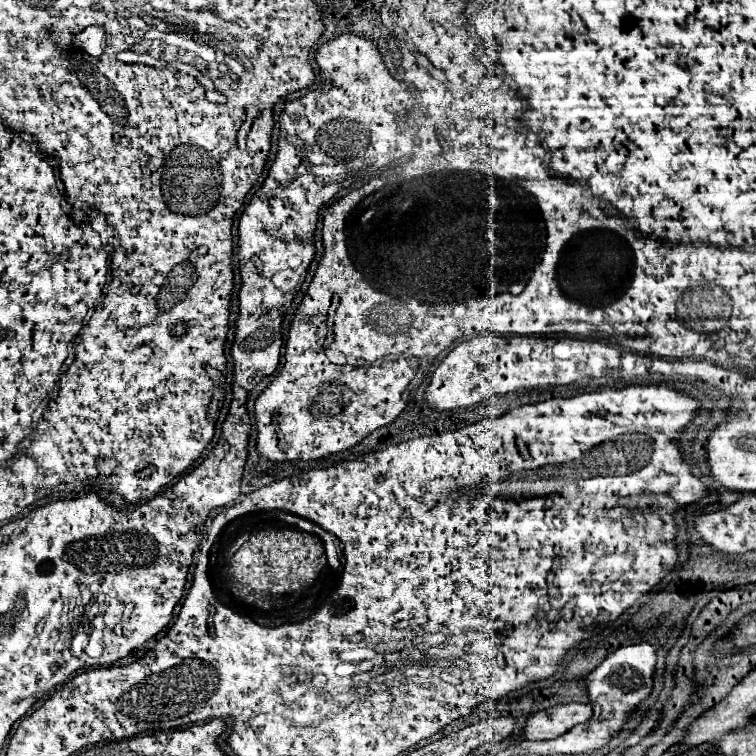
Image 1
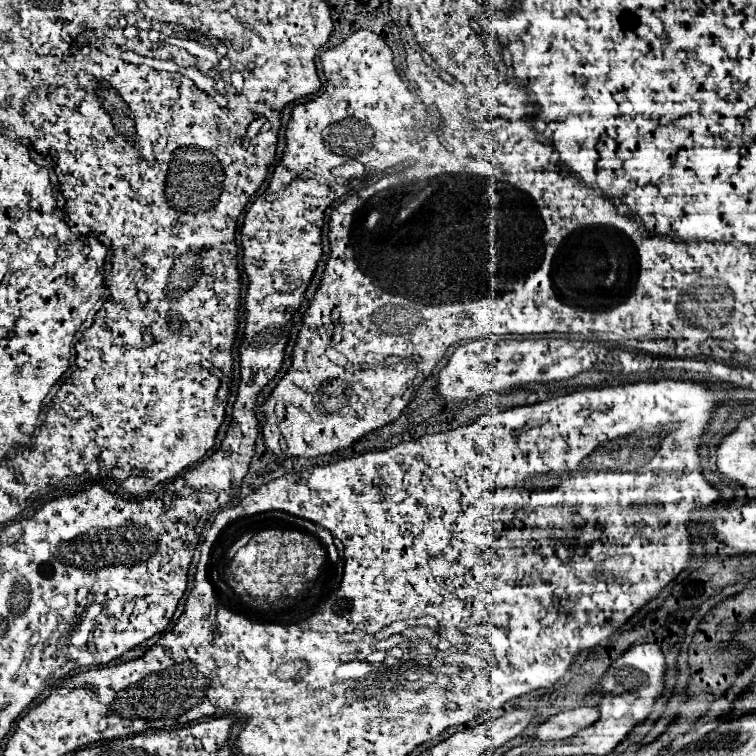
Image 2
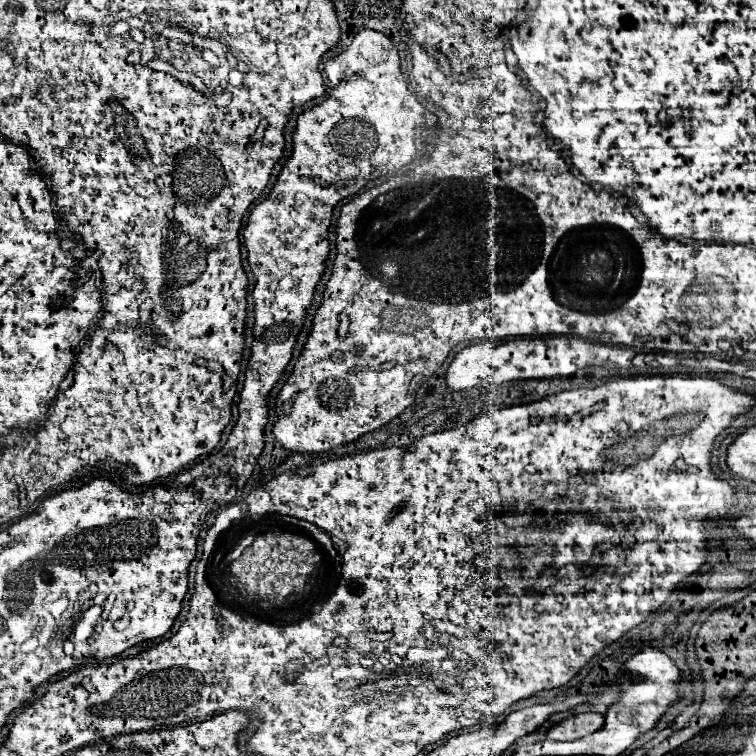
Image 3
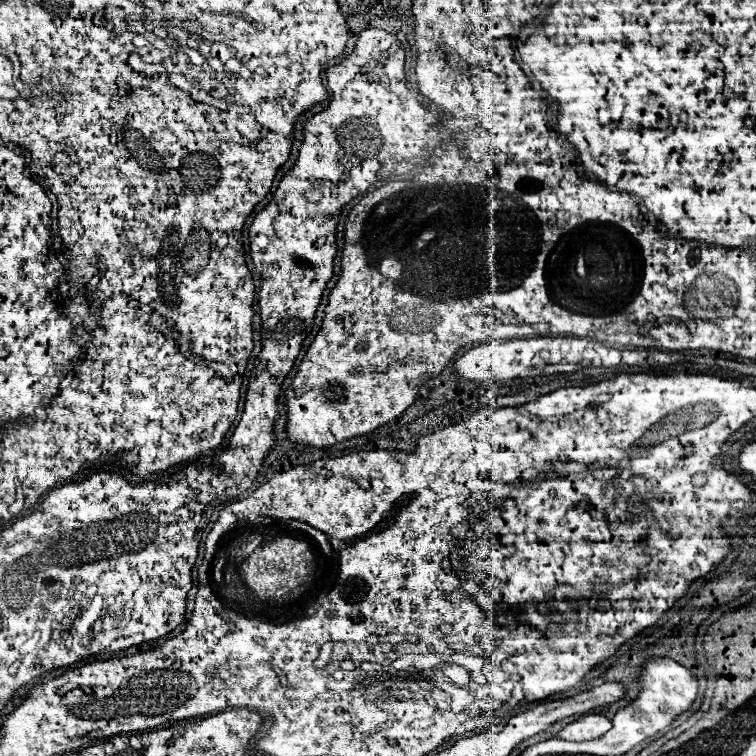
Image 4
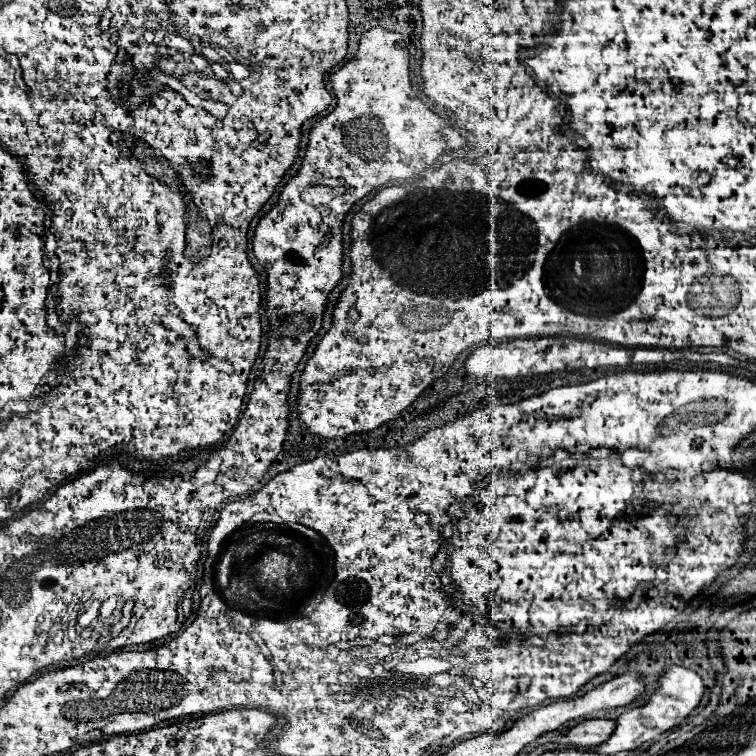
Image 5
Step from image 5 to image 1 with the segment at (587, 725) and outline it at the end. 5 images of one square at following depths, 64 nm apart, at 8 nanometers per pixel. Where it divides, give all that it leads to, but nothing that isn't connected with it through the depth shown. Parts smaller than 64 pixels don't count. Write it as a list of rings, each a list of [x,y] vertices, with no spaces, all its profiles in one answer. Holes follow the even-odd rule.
[[[556,704],[548,712],[536,712],[524,722],[524,736],[528,740],[552,740],[592,718],[590,704]]]

